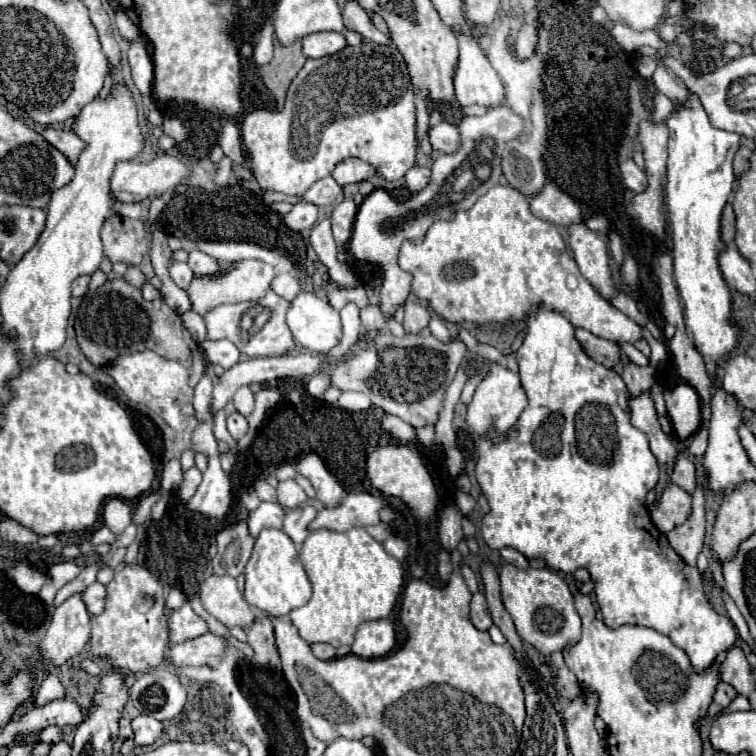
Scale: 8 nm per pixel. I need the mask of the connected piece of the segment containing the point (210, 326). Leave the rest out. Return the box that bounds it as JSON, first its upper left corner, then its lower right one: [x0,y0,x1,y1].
[204,290,298,358]

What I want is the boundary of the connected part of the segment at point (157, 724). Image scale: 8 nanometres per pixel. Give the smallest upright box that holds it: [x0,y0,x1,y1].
[132,714,162,746]

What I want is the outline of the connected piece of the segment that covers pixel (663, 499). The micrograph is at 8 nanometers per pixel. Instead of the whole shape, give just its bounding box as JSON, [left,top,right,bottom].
[650,482,692,534]

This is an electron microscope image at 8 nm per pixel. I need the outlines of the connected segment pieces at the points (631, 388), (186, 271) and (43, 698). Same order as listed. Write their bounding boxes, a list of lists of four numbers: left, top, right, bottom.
[[622,360,654,396],[170,262,194,290],[34,674,64,706]]

